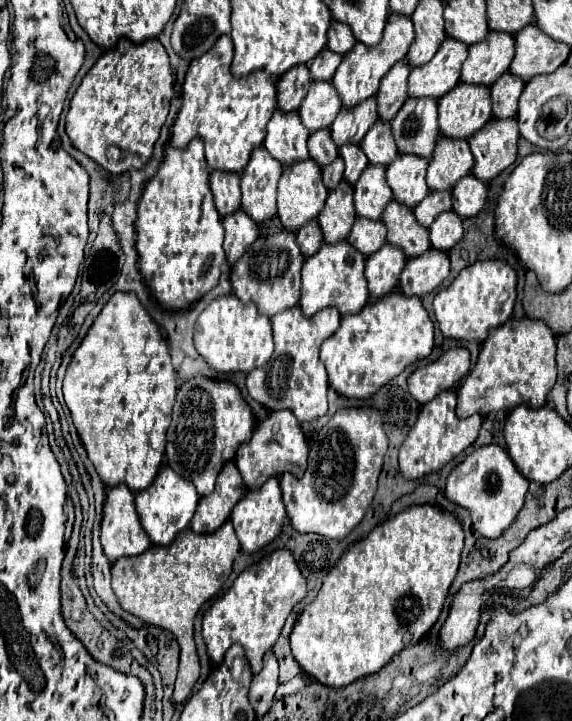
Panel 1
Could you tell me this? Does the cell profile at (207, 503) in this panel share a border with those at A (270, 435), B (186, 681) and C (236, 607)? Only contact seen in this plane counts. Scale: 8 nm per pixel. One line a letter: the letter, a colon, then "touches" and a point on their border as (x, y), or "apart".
A: touches (240, 474)
B: touches (208, 532)
C: apart

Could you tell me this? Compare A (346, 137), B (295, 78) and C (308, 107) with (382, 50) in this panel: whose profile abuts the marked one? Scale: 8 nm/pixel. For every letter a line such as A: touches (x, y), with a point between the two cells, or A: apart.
A: touches (358, 103)
B: apart
C: touches (337, 92)

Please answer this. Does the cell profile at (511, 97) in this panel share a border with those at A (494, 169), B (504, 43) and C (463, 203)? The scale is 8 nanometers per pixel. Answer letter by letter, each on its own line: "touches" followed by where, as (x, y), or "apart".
A: touches (504, 119)
B: touches (499, 77)
C: apart

